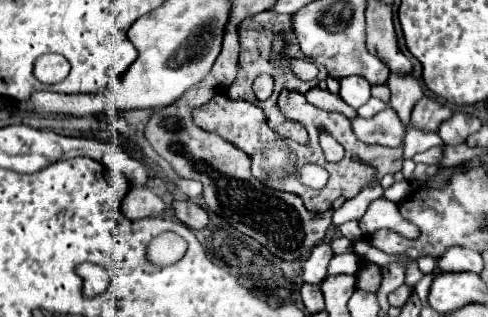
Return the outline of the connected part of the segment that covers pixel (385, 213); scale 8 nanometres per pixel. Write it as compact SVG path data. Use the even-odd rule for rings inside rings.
M379 198L379 200L369 204L365 216L359 220L359 228L365 234L371 234L379 228L391 228L391 230L397 230L399 234L405 234L407 238L417 238L419 236L419 230L411 222L401 218L395 202L389 202L385 198Z

